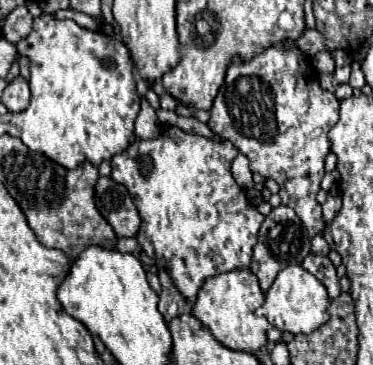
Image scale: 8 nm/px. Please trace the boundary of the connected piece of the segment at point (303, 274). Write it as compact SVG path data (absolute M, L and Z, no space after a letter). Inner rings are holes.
M294 265L278 273L276 281L266 293L266 301L260 307L260 311L276 329L298 335L298 333L312 333L316 331L316 327L324 325L328 321L328 305L330 305L330 299L324 285L306 269L302 269L300 265Z

